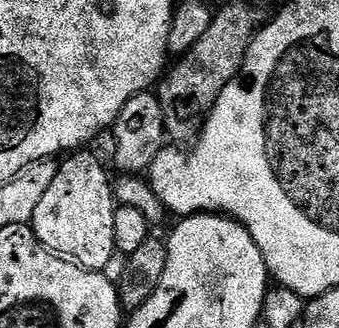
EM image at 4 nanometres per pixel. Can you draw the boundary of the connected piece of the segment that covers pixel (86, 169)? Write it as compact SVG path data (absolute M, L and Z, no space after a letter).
M88 151L73 152L57 164L54 183L34 207L30 224L38 240L52 253L75 261L83 269L102 271L117 252L114 215L118 206L112 194L113 178L108 178L103 163L94 154L84 152Z

